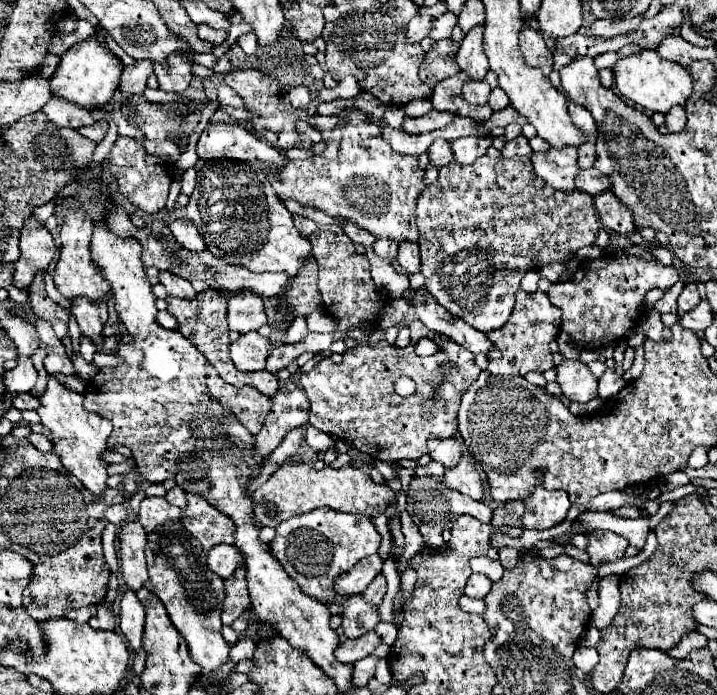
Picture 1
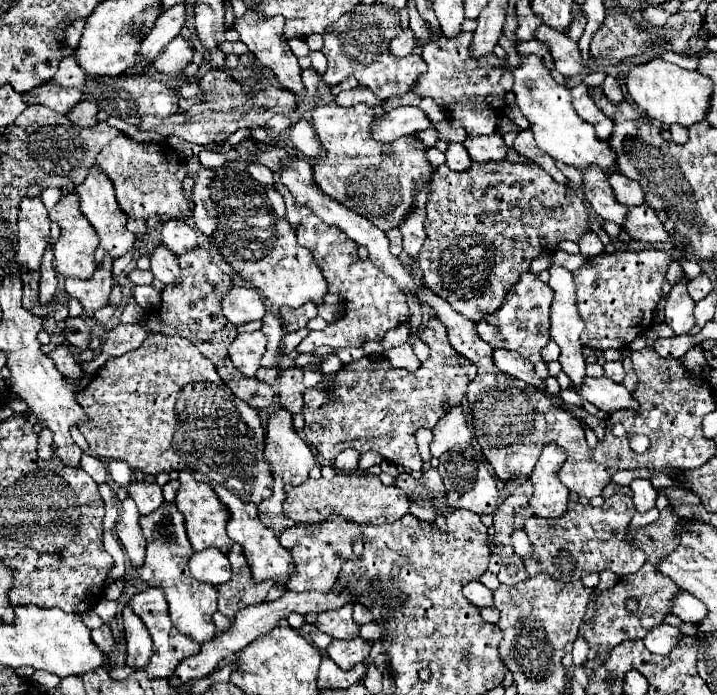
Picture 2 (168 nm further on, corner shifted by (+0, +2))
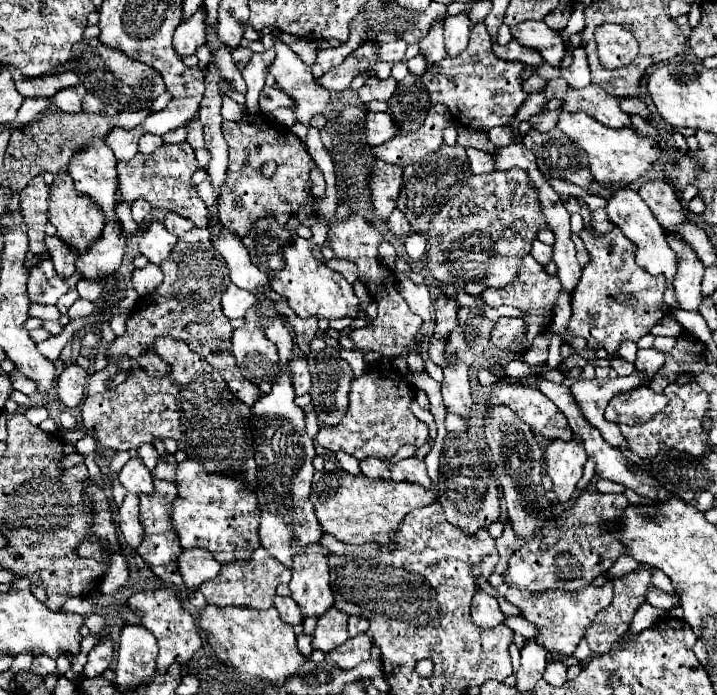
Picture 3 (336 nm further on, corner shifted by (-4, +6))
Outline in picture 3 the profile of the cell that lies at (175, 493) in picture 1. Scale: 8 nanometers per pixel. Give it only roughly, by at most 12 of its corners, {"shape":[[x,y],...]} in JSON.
{"shape":[[174,455],[160,459],[152,475],[156,479],[174,481]]}

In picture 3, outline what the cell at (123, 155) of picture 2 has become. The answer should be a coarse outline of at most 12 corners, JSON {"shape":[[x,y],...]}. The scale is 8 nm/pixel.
{"shape":[[164,143],[118,161],[120,193],[206,227],[194,149]]}

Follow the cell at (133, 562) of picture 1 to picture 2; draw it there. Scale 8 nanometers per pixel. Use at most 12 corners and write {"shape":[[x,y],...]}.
{"shape":[[122,501],[114,527],[134,569],[142,567],[146,539],[136,503]]}

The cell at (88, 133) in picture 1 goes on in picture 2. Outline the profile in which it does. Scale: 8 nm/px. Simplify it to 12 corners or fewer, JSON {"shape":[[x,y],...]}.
{"shape":[[80,101],[66,117],[80,127],[96,125],[98,107]]}

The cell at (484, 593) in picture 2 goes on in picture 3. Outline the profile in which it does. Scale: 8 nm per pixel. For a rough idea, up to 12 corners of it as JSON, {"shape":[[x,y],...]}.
{"shape":[[482,589],[470,613],[480,627],[496,627],[504,619],[498,601]]}

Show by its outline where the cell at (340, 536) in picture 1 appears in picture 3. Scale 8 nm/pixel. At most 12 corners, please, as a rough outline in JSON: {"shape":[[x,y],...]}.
{"shape":[[328,551],[294,555],[288,587],[304,617],[332,607]]}

